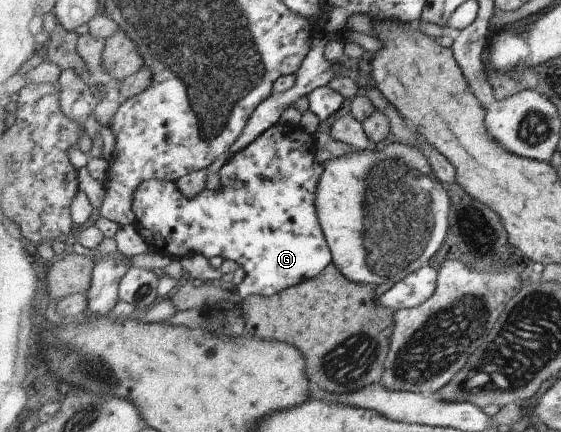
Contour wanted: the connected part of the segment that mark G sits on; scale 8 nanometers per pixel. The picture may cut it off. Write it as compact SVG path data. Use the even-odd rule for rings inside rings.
M278 123L269 128L264 134L261 134L255 141L250 143L250 146L237 152L234 156L230 156L221 167L219 173L219 188L217 190L205 190L200 193L195 199L189 199L182 194L177 183L172 181L159 181L154 179L143 182L136 190L134 202L132 202L132 212L134 212L134 219L140 234L147 240L148 244L152 246L154 252L158 254L167 255L171 258L183 259L186 257L193 257L194 255L202 255L206 258L211 256L220 256L223 259L230 259L235 261L238 265L243 267L246 272L242 285L237 287L235 303L243 305L243 302L248 298L256 295L263 297L271 297L278 294L280 291L286 290L290 287L302 284L308 279L317 277L328 265L333 262L333 254L331 253L331 246L327 241L323 228L318 220L317 210L317 186L319 185L322 173L325 172L326 162L316 162L317 136L315 133L308 133L300 124L297 125L288 123Z

